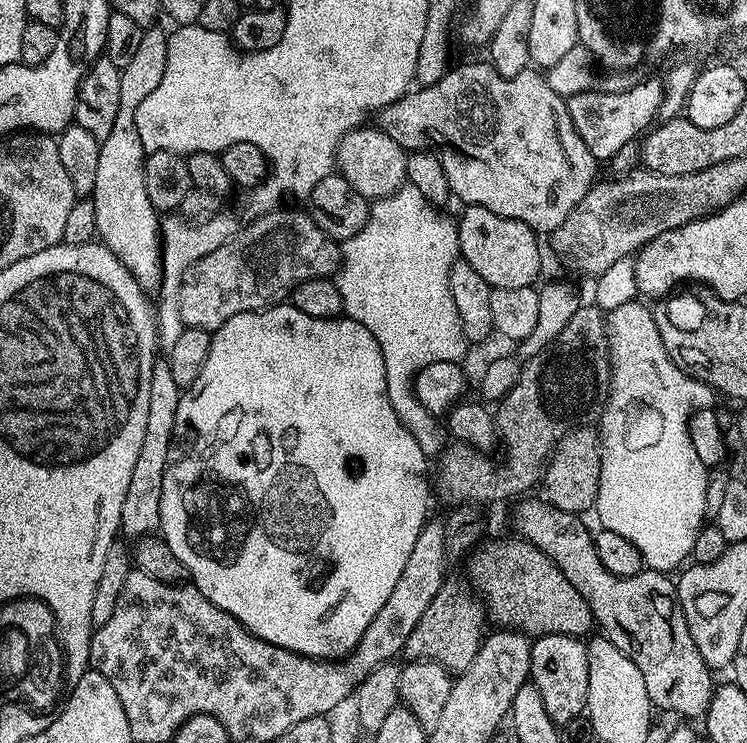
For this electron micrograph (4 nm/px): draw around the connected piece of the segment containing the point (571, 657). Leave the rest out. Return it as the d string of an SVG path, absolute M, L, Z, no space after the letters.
M554 634L553 636L535 637L535 639L531 641L531 645L532 675L530 680L531 683L536 685L538 694L542 694L542 703L546 706L546 714L550 714L550 718L558 726L563 726L566 722L570 722L570 718L585 715L588 684L587 650L585 641L574 636Z

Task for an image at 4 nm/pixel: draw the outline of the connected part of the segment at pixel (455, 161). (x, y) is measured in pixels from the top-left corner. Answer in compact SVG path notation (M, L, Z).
M483 63L464 64L461 68L449 67L447 74L438 82L417 87L405 94L401 100L395 100L393 104L379 109L378 127L381 132L394 138L394 142L398 142L398 146L402 146L405 150L431 150L439 156L440 165L446 172L446 178L450 182L452 196L455 199L464 200L465 205L486 206L486 210L490 210L502 218L514 218L518 222L526 222L526 226L530 226L532 231L537 234L543 234L543 232L550 234L562 222L566 222L566 218L572 213L574 206L578 206L578 202L582 202L582 198L586 198L586 194L597 179L598 161L594 158L594 154L590 154L590 150L586 150L586 142L582 142L582 138L578 138L578 130L574 130L574 122L570 122L565 97L554 94L554 90L550 90L547 79L539 71L526 70L522 74L514 74L514 78L505 80L493 70L491 63Z

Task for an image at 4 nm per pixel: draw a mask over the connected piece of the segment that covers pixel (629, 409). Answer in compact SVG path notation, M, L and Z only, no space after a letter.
M631 302L618 306L616 309L609 311L606 316L607 337L608 337L608 358L611 361L611 389L607 399L603 404L603 411L598 416L598 435L600 437L600 481L598 482L598 498L594 515L600 519L599 527L603 530L614 530L614 534L622 534L622 538L630 538L634 546L644 559L645 569L671 573L671 568L679 569L692 555L692 541L698 538L698 534L706 524L704 511L706 510L706 482L708 481L709 469L704 467L702 458L698 458L698 453L694 450L694 442L690 442L688 433L688 417L693 411L714 396L713 389L707 384L696 380L695 377L689 376L685 369L681 368L670 358L666 346L662 346L662 338L658 334L658 326L652 317L652 308L646 306L643 308L639 302Z

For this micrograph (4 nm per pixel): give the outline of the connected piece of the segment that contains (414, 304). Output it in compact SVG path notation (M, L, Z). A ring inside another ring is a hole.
M405 183L394 194L375 201L368 209L366 226L343 241L340 266L334 276L338 294L342 294L343 313L347 319L362 322L362 326L374 334L374 342L378 342L378 350L382 350L382 362L386 366L386 390L390 406L394 406L394 414L398 414L400 424L410 430L425 458L439 457L450 437L445 425L437 417L431 416L422 402L418 402L412 389L412 380L418 370L430 366L430 362L460 364L470 348L469 341L462 334L462 322L454 306L454 297L450 295L450 270L460 256L456 220L440 212L443 211L436 211L409 183Z

